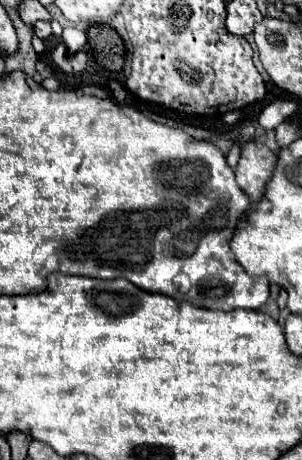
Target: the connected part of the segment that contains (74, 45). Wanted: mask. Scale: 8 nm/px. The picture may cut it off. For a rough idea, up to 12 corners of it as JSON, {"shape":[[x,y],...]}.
{"shape":[[65,28],[69,54],[75,54],[87,42],[87,36],[79,28]]}

